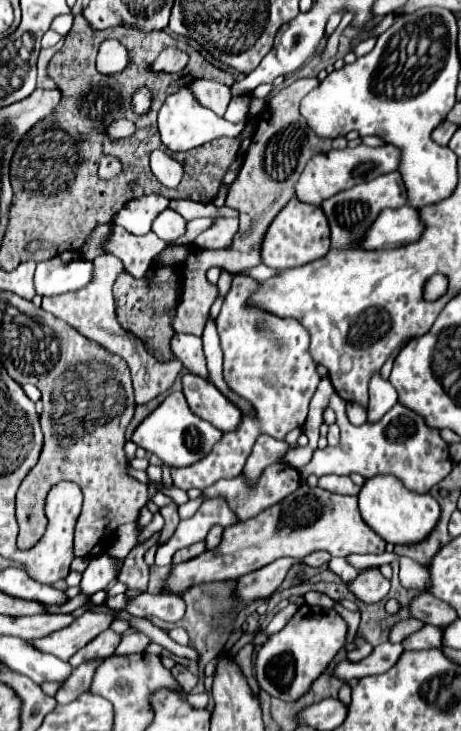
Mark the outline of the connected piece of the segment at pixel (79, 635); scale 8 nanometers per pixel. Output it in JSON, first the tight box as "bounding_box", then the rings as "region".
{"bounding_box":[31,611,119,659],"region":[[[87,611],[85,615],[77,617],[71,627],[55,631],[45,639],[31,641],[39,651],[53,653],[59,659],[69,659],[81,647],[85,647],[91,639],[95,639],[101,631],[109,629],[111,623],[117,619],[119,611]]]}

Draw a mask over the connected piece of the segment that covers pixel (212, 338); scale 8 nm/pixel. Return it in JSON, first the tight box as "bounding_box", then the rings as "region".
{"bounding_box":[203,319,251,413],"region":[[[209,319],[207,321],[207,327],[203,331],[203,349],[205,349],[205,357],[207,357],[207,369],[209,369],[209,381],[231,401],[235,401],[243,411],[251,413],[251,405],[237,397],[235,393],[229,391],[229,387],[225,387],[225,381],[223,381],[223,375],[221,375],[221,363],[223,363],[223,353],[221,353],[221,347],[219,347],[219,333],[215,329],[215,323]]]}

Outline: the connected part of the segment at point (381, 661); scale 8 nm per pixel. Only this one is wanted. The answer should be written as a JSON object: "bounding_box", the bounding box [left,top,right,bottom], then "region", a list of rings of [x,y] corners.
{"bounding_box":[335,643,403,681],"region":[[[381,643],[377,645],[369,657],[365,657],[359,663],[351,663],[351,661],[341,661],[335,669],[335,675],[341,681],[349,681],[353,677],[361,679],[367,675],[375,675],[375,673],[385,673],[387,669],[391,669],[399,657],[403,655],[403,647],[401,643]]]}

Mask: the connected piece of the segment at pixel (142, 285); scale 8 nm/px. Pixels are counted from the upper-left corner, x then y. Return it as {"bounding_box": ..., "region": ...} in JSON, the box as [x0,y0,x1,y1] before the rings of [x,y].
{"bounding_box":[113,267,181,361],"region":[[[171,267],[153,269],[143,279],[135,279],[127,271],[123,271],[113,285],[113,295],[117,303],[117,319],[121,327],[135,333],[145,343],[145,349],[159,361],[173,359],[173,353],[169,351],[169,339],[175,333],[171,327],[171,319],[175,315],[179,289],[181,287],[177,283],[177,273]]]}

